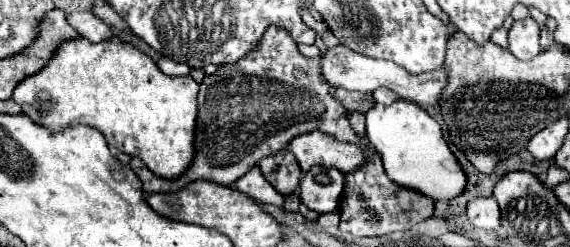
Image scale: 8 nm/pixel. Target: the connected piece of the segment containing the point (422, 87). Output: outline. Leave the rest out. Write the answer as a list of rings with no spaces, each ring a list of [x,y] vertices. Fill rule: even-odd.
[[[339,44],[335,48],[329,48],[323,58],[321,58],[321,70],[325,80],[335,86],[335,88],[345,88],[345,90],[353,90],[359,94],[371,94],[375,92],[379,86],[387,86],[391,90],[395,90],[403,100],[415,102],[419,106],[439,106],[441,94],[447,86],[447,70],[445,66],[433,70],[433,72],[425,72],[425,74],[409,74],[405,72],[401,66],[387,62],[387,60],[377,60],[377,58],[367,58],[363,54],[353,52],[351,48]]]

